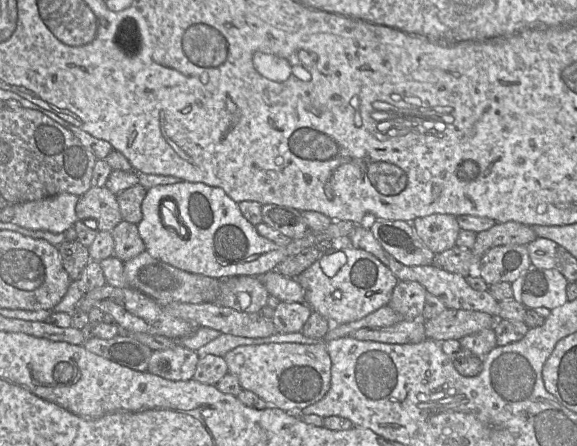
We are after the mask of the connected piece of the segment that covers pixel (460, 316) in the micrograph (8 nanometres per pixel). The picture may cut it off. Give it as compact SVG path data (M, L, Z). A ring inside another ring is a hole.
M446 309L438 316L424 322L425 336L426 339L437 342L459 340L485 329L493 329L496 320L483 312Z

